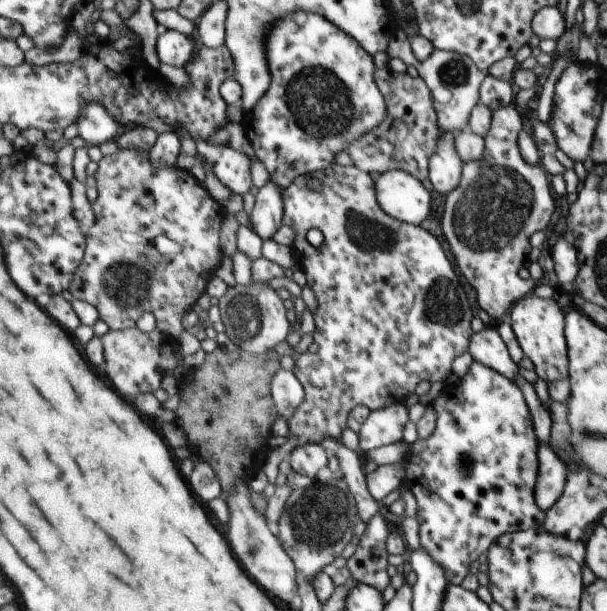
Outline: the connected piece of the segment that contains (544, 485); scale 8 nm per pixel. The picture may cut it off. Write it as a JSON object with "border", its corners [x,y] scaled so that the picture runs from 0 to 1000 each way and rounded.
{"border":[[[903,727],[885,728],[885,777],[878,802],[881,827],[904,833],[928,807],[934,768]]]}

